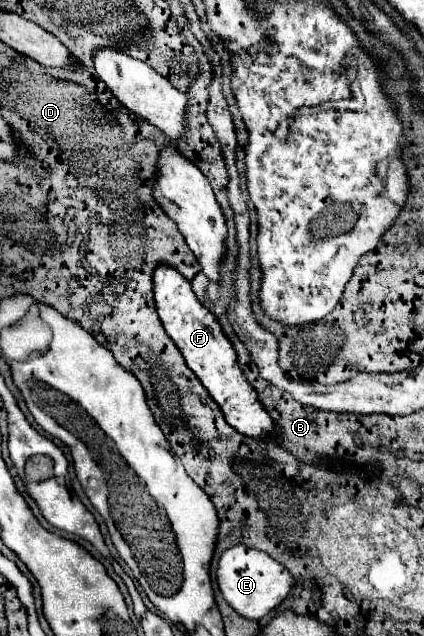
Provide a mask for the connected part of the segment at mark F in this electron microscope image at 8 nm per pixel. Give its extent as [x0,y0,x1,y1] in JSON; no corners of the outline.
[153,264,275,440]

